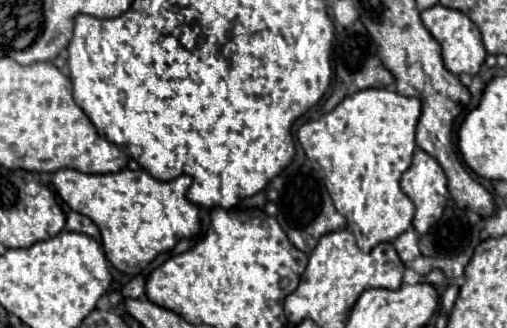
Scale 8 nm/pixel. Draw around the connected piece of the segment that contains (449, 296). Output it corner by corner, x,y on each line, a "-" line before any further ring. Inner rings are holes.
450,284
448,288
446,288
446,292
444,292
444,296
442,296
442,308
444,310
450,310
452,306
454,306
454,300
456,300
456,296
458,296
458,284

